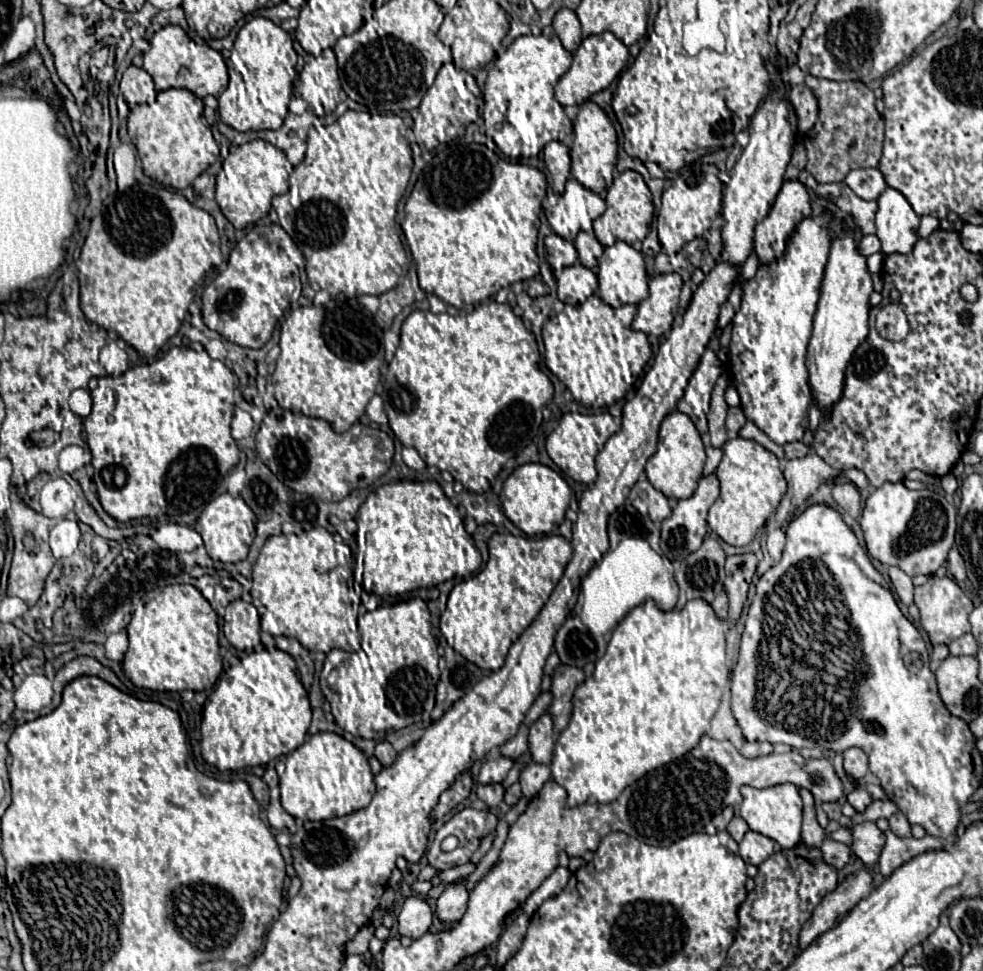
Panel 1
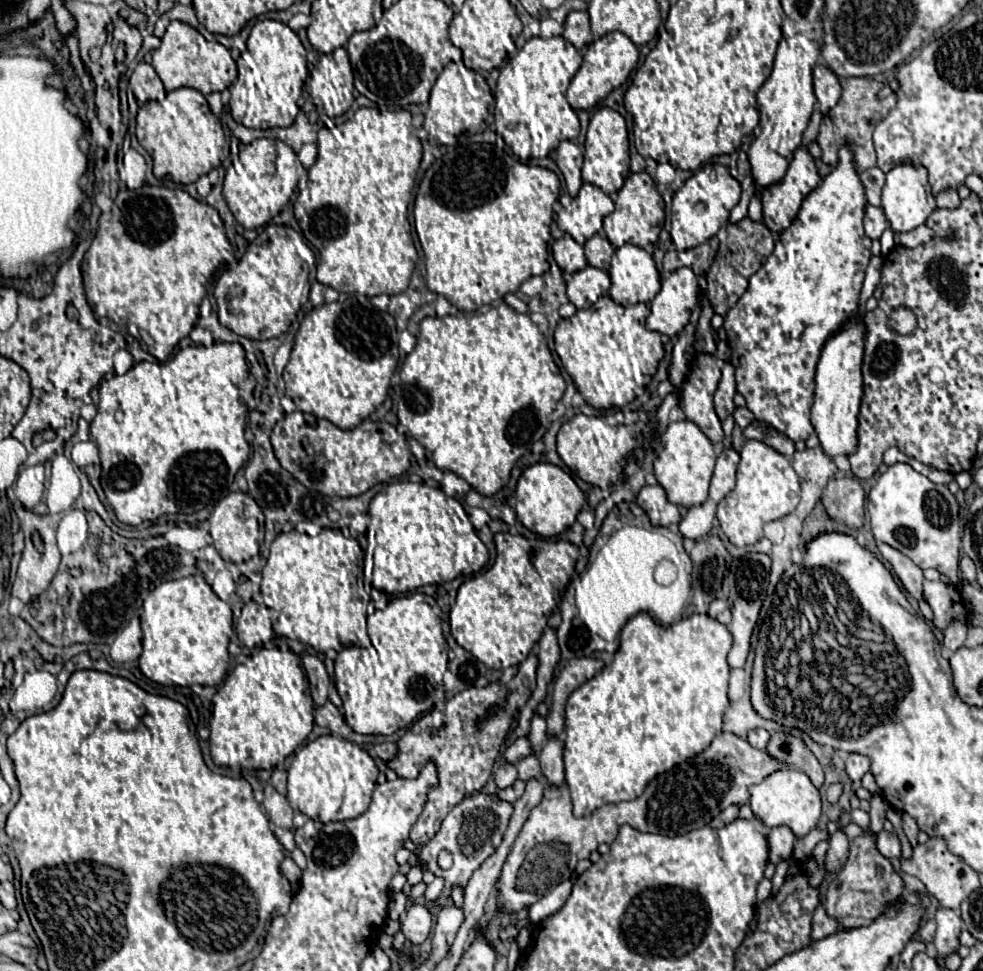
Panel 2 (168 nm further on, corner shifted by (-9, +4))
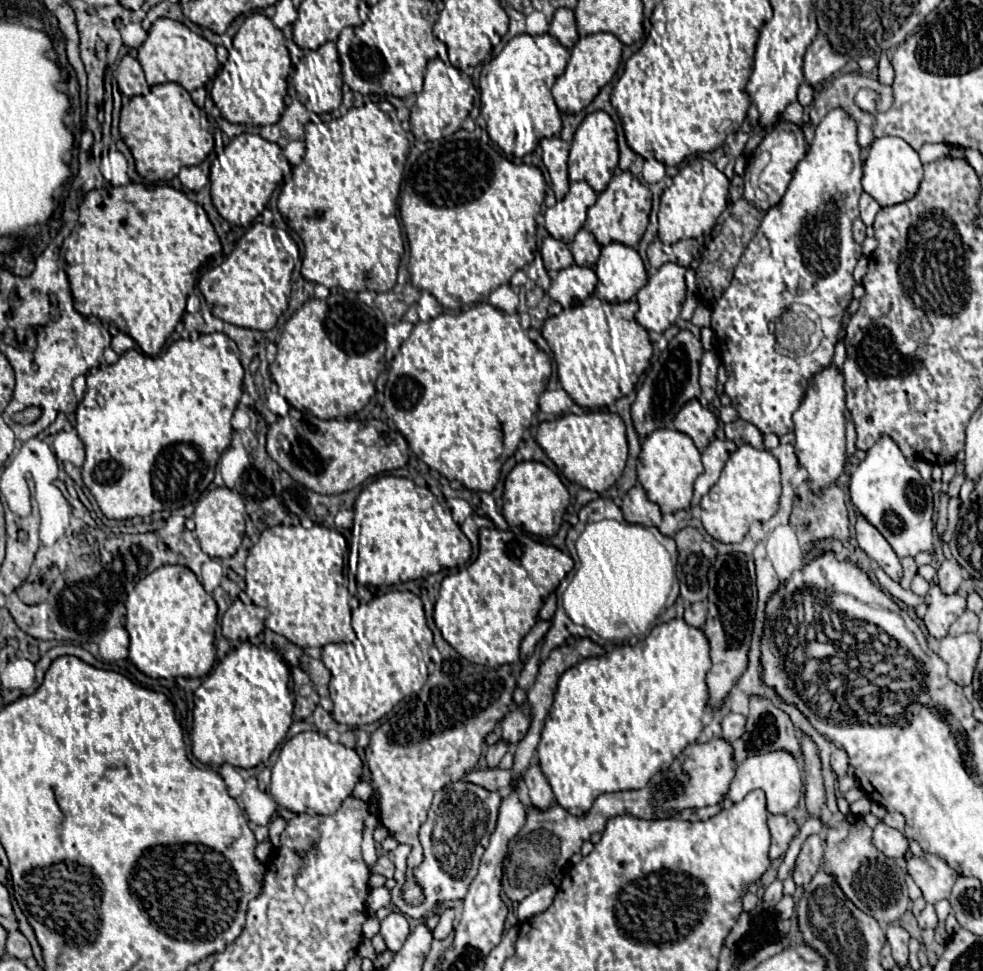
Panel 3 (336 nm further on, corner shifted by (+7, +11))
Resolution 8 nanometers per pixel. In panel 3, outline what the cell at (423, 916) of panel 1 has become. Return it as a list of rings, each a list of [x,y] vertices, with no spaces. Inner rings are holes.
[[[390,912],[382,922],[380,922],[380,934],[388,946],[390,952],[398,952],[410,932],[408,920],[400,912]]]

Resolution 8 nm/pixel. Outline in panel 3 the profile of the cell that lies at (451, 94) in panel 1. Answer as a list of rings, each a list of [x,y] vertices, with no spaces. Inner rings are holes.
[[[440,58],[430,60],[426,68],[426,76],[424,76],[424,88],[422,92],[416,94],[416,102],[410,114],[412,134],[420,142],[432,142],[432,140],[440,140],[444,136],[454,134],[456,130],[460,130],[464,118],[473,109],[474,94],[478,93],[471,79],[464,72],[443,62]]]

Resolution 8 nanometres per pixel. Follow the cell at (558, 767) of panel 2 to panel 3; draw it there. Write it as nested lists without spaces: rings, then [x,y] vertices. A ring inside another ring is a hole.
[[[532,764],[530,770],[526,770],[524,782],[526,782],[528,790],[530,790],[530,800],[532,800],[532,804],[536,808],[544,810],[544,808],[548,808],[552,804],[552,800],[554,800],[552,788],[550,788],[550,784],[548,784],[548,780],[546,780],[546,776],[544,776],[544,772],[542,772],[542,768],[538,764]]]

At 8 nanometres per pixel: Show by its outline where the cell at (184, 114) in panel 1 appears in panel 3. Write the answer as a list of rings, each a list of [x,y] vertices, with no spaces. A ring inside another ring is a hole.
[[[174,82],[151,87],[145,96],[134,96],[120,114],[120,136],[130,148],[136,170],[148,182],[168,182],[182,166],[204,162],[214,149],[210,124],[203,109],[198,108],[190,94]]]

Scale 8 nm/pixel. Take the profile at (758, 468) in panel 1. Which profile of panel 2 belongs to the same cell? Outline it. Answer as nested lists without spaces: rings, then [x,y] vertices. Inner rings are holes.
[[[746,441],[740,451],[740,465],[736,473],[736,487],[730,491],[718,505],[718,521],[726,537],[732,545],[744,547],[754,545],[764,537],[762,527],[768,521],[782,519],[792,513],[800,501],[800,481],[796,479],[796,471],[790,461],[772,451],[772,447],[764,447],[764,443]]]

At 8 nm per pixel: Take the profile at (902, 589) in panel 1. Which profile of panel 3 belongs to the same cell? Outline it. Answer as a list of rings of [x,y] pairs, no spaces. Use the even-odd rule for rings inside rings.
[[[858,514],[858,522],[856,522],[856,538],[860,548],[878,562],[878,566],[896,582],[902,580],[902,564],[900,558],[896,556],[896,552],[892,550],[892,546],[886,542],[886,538],[872,526],[866,522],[866,518],[862,518]]]

